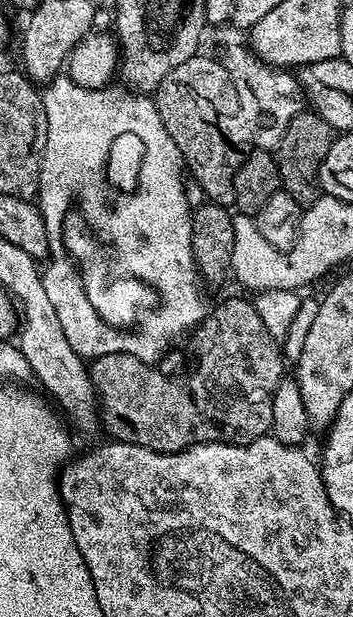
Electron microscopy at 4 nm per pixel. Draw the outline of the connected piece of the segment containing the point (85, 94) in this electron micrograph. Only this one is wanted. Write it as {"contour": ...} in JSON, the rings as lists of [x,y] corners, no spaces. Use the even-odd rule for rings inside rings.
{"contour":[[[77,89],[69,97],[59,97],[51,105],[50,117],[47,125],[47,141],[44,143],[44,155],[49,157],[49,173],[53,173],[53,181],[69,181],[69,185],[61,185],[65,189],[65,207],[70,211],[75,187],[83,188],[85,194],[84,222],[88,222],[97,232],[115,239],[117,249],[113,253],[116,273],[120,278],[134,278],[144,282],[157,294],[160,304],[169,303],[175,307],[177,303],[177,329],[189,323],[192,329],[198,327],[208,317],[209,305],[201,300],[201,276],[197,269],[193,251],[193,222],[189,203],[185,192],[179,187],[179,166],[183,164],[178,145],[166,129],[165,120],[157,109],[156,100],[150,96],[138,93],[117,93],[112,89]],[[128,129],[139,131],[143,139],[159,137],[159,161],[145,161],[143,167],[143,197],[131,197],[121,205],[115,205],[119,211],[111,211],[111,217],[105,217],[101,211],[101,197],[103,185],[101,178],[105,175],[105,153],[111,141]]]}

